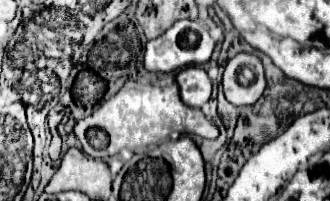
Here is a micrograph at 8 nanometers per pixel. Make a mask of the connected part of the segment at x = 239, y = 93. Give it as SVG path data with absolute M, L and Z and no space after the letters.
M244 52L236 54L226 64L222 86L224 86L224 96L230 104L254 106L266 88L266 78L260 58Z

